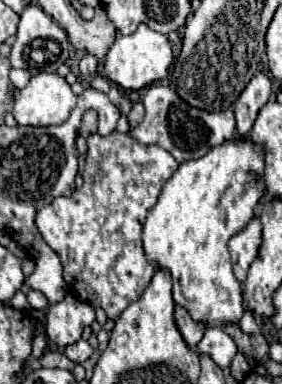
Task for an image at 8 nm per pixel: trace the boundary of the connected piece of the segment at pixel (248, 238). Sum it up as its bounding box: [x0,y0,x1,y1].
[228,217,262,283]

